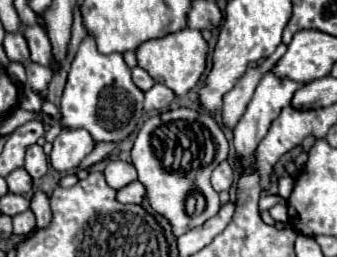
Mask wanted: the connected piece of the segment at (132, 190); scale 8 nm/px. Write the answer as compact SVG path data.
M140 181L128 183L120 191L116 191L116 199L120 203L140 203L144 197L146 197L146 189L144 189L144 185Z

